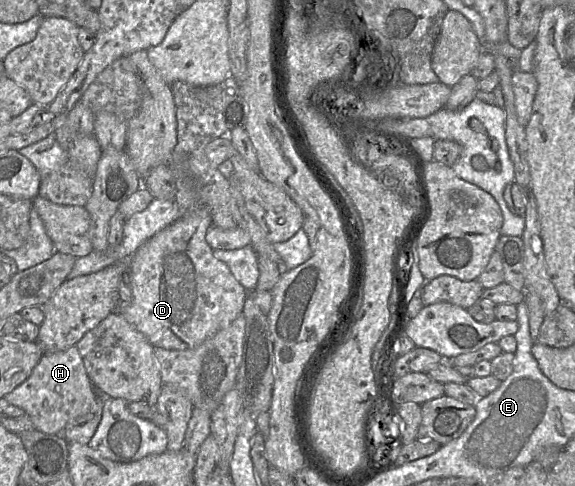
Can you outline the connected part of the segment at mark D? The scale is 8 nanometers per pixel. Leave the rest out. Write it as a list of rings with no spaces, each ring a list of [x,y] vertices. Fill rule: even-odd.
[[[207,208],[189,210],[143,243],[131,257],[132,299],[128,303],[120,302],[116,310],[155,348],[193,349],[242,314],[248,291],[236,280],[229,267],[214,256],[213,249],[207,244],[205,235],[211,226],[212,218]]]

